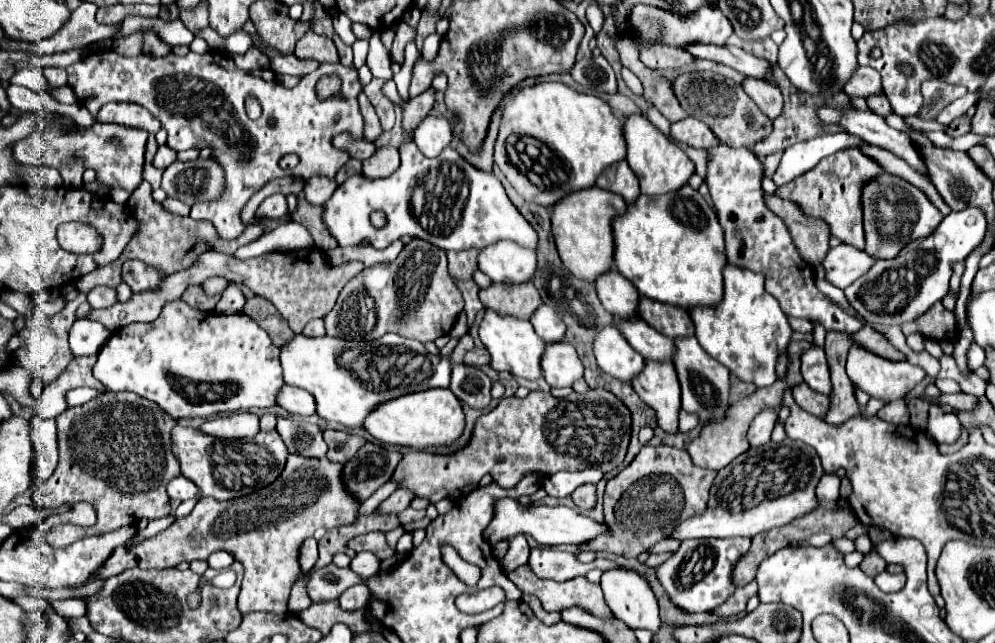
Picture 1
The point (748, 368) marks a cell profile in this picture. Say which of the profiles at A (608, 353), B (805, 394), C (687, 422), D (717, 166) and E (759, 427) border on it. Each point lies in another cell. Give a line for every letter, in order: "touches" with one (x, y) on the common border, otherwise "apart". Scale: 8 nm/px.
A: apart
B: apart
C: apart
D: touches (764, 284)
E: apart

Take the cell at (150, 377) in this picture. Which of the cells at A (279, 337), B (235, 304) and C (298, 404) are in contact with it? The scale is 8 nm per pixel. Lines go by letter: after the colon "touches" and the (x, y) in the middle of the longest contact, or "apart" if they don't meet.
A: touches (261, 328)
B: touches (227, 314)
C: touches (276, 394)

